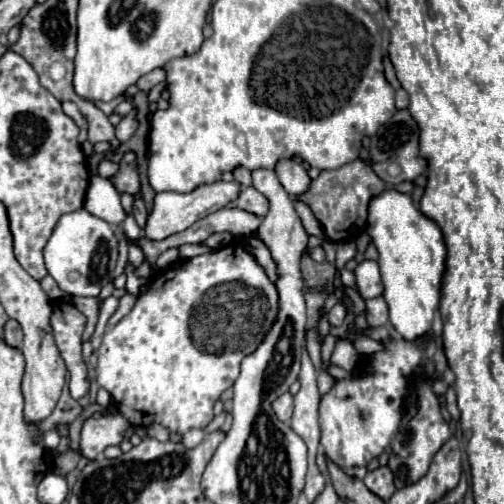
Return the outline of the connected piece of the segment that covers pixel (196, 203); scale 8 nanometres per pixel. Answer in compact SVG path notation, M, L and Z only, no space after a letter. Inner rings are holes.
M217 181L217 183L211 183L211 185L201 185L191 193L157 193L153 209L147 215L147 221L145 221L145 227L143 227L143 237L149 239L149 241L163 241L173 233L185 231L197 219L229 205L231 201L235 201L237 195L239 195L239 189L241 189L241 185L237 181L231 181L231 183Z

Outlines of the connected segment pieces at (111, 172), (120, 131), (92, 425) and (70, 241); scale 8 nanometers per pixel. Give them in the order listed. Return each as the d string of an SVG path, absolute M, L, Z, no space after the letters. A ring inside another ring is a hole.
M103 159L97 167L97 175L105 177L105 179L113 179L117 173L119 173L119 163L109 161L109 159Z
M131 111L129 115L123 117L123 121L117 125L117 139L123 143L127 141L137 129L137 121L135 121L135 111Z
M93 415L81 425L81 455L95 459L109 445L119 445L129 421L117 415Z
M77 209L65 213L57 221L51 239L43 249L43 255L45 267L49 275L57 281L61 291L65 291L71 297L97 297L101 289L109 283L109 277L117 263L117 235L107 221L91 215L87 209ZM73 269L81 273L81 277L75 283L67 279L69 271Z

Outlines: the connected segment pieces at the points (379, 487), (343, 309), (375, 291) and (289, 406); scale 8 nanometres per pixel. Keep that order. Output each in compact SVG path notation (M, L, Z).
M379 467L371 473L367 473L365 477L365 485L369 491L373 491L377 497L381 497L383 501L389 501L391 495L395 493L395 485L393 485L393 473L389 467Z
M339 301L331 311L329 311L329 321L333 327L341 327L345 323L345 315L347 315L347 305L343 301Z
M363 261L355 269L355 285L359 295L367 301L373 297L379 297L383 293L383 283L381 283L381 273L377 261Z
M291 393L281 395L281 397L273 403L273 409L275 409L275 413L277 413L277 417L279 417L281 421L289 423L289 419L291 419L291 415L293 415L293 397L291 397Z

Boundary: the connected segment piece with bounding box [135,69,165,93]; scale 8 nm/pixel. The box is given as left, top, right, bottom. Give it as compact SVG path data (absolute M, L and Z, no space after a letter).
M155 69L155 71L147 73L147 75L143 75L135 85L139 87L139 91L147 93L151 87L155 87L155 85L159 85L163 81L165 81L165 71L163 69Z

